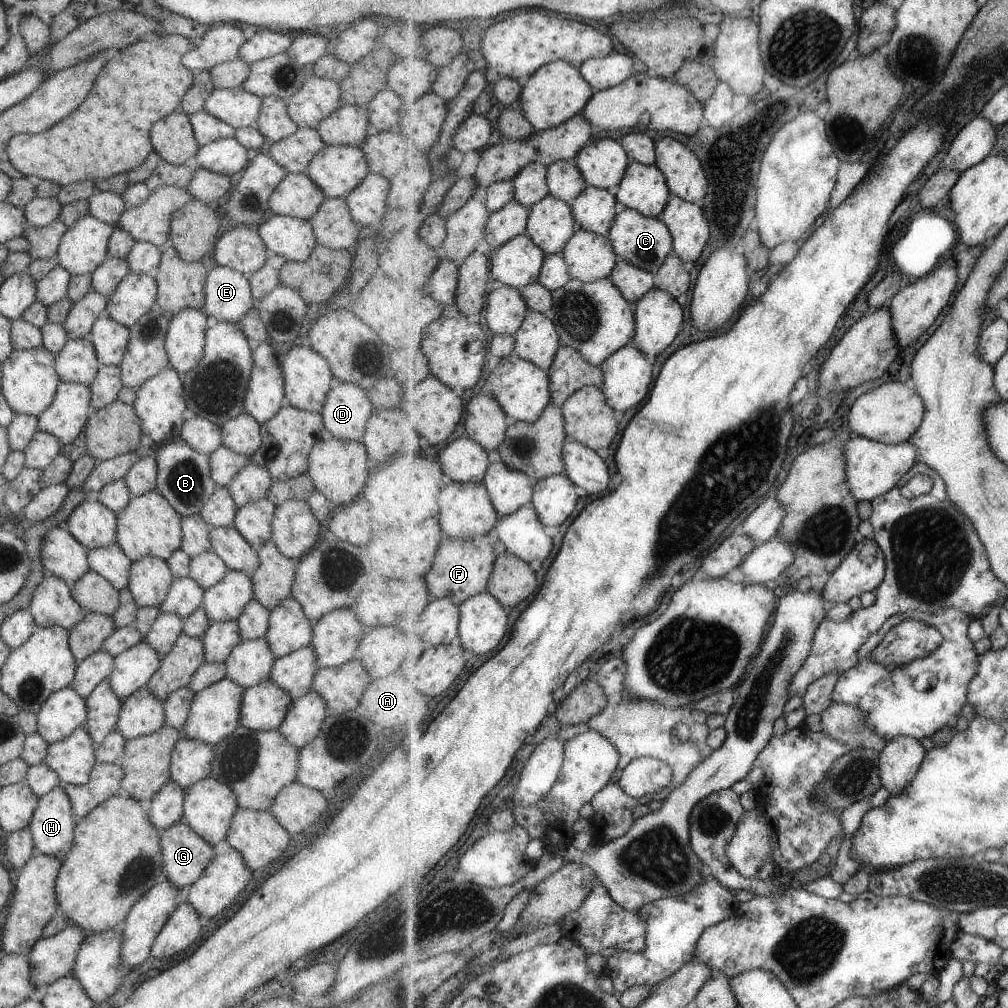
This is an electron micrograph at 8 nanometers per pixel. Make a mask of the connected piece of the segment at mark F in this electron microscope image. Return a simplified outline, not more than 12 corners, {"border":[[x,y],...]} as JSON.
{"border":[[488,535],[445,536],[426,574],[433,598],[485,593],[498,557]]}

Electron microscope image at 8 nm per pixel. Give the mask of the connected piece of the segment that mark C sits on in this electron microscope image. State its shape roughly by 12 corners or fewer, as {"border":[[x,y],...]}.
{"border":[[620,208],[609,238],[619,260],[654,274],[674,250],[662,219]]}

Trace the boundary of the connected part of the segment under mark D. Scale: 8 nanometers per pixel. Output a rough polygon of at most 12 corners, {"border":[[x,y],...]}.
{"border":[[334,382],[319,416],[327,436],[359,441],[374,410],[366,390]]}

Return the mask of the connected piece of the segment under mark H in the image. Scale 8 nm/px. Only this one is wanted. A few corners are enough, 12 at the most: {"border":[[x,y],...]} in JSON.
{"border":[[57,786],[39,797],[26,826],[35,852],[61,861],[76,821]]}

